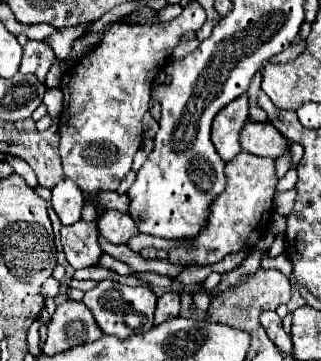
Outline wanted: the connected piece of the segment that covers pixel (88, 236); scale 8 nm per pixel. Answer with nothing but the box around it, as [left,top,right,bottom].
[61,219,103,269]

